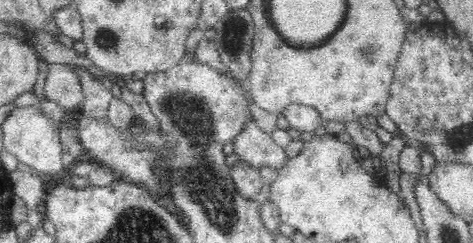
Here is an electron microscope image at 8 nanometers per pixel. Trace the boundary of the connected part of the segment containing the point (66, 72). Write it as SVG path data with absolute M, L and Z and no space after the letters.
M49 64L48 75L44 87L45 100L58 103L64 112L76 112L82 102L82 87L78 77L64 64Z

